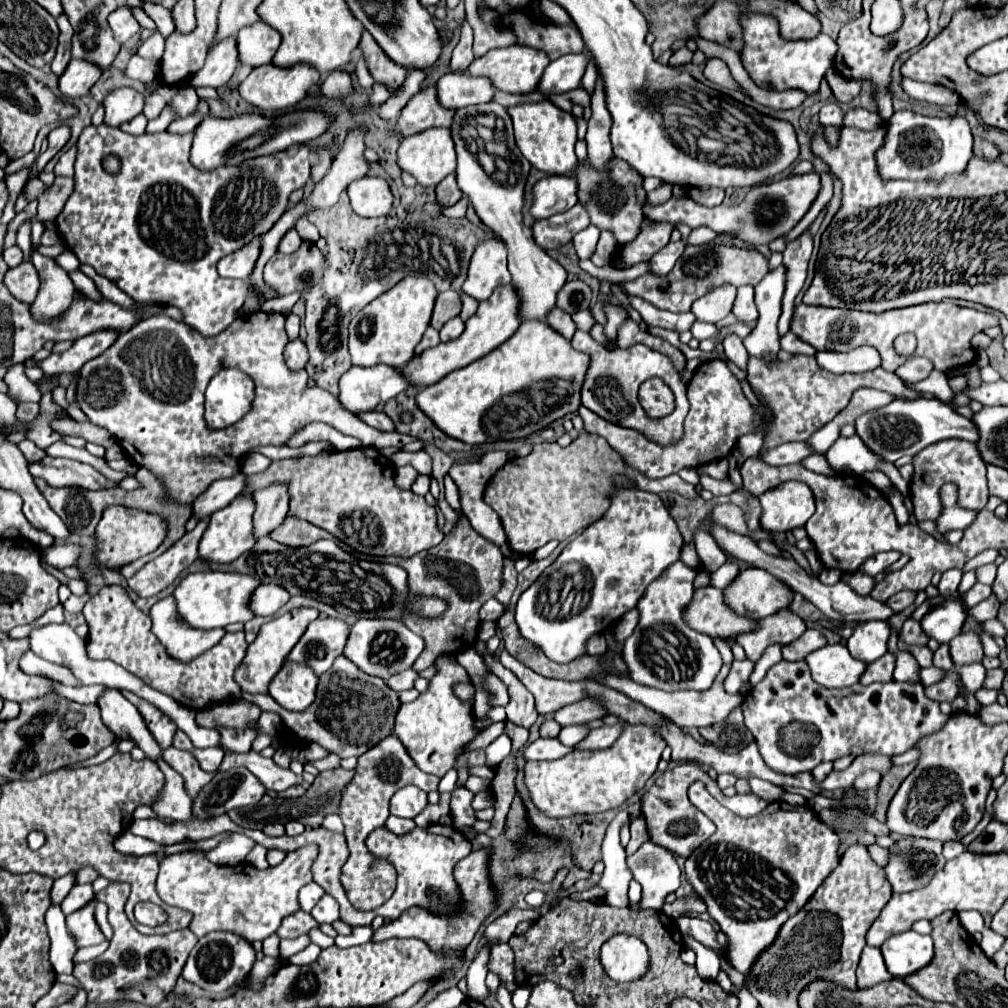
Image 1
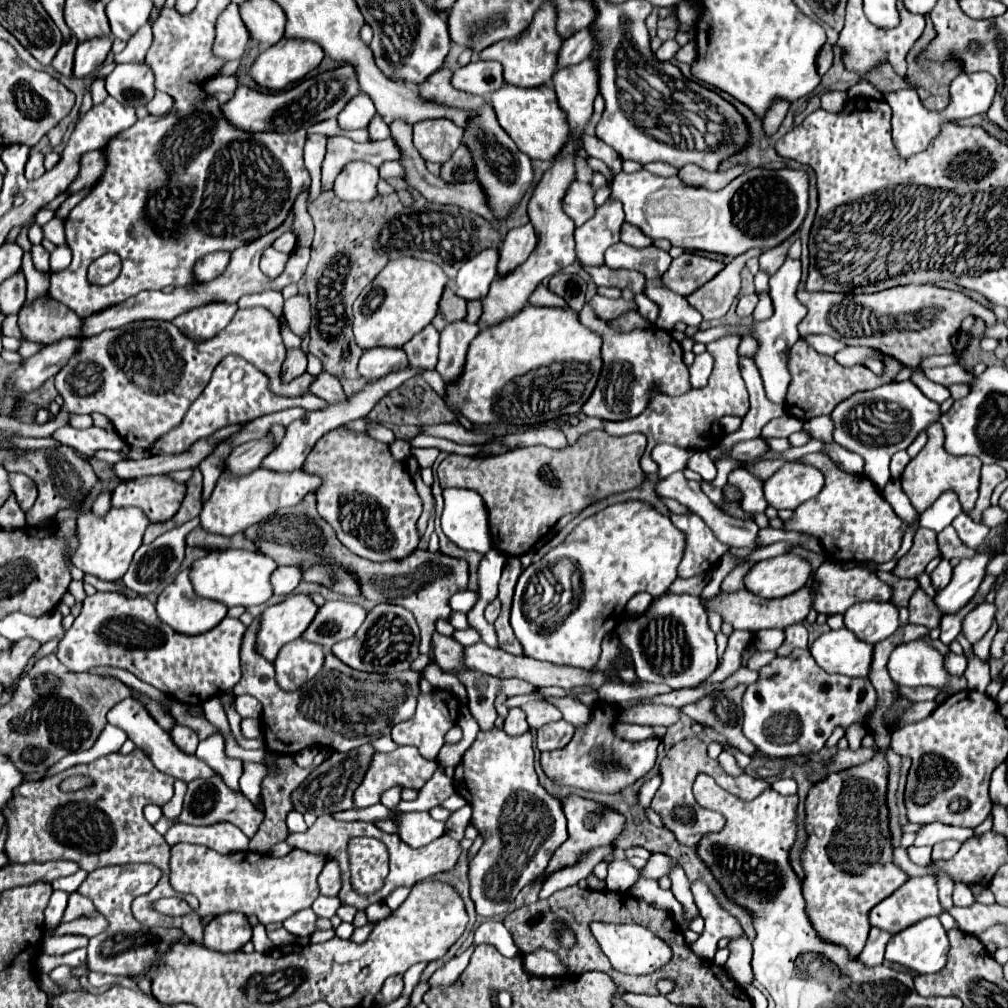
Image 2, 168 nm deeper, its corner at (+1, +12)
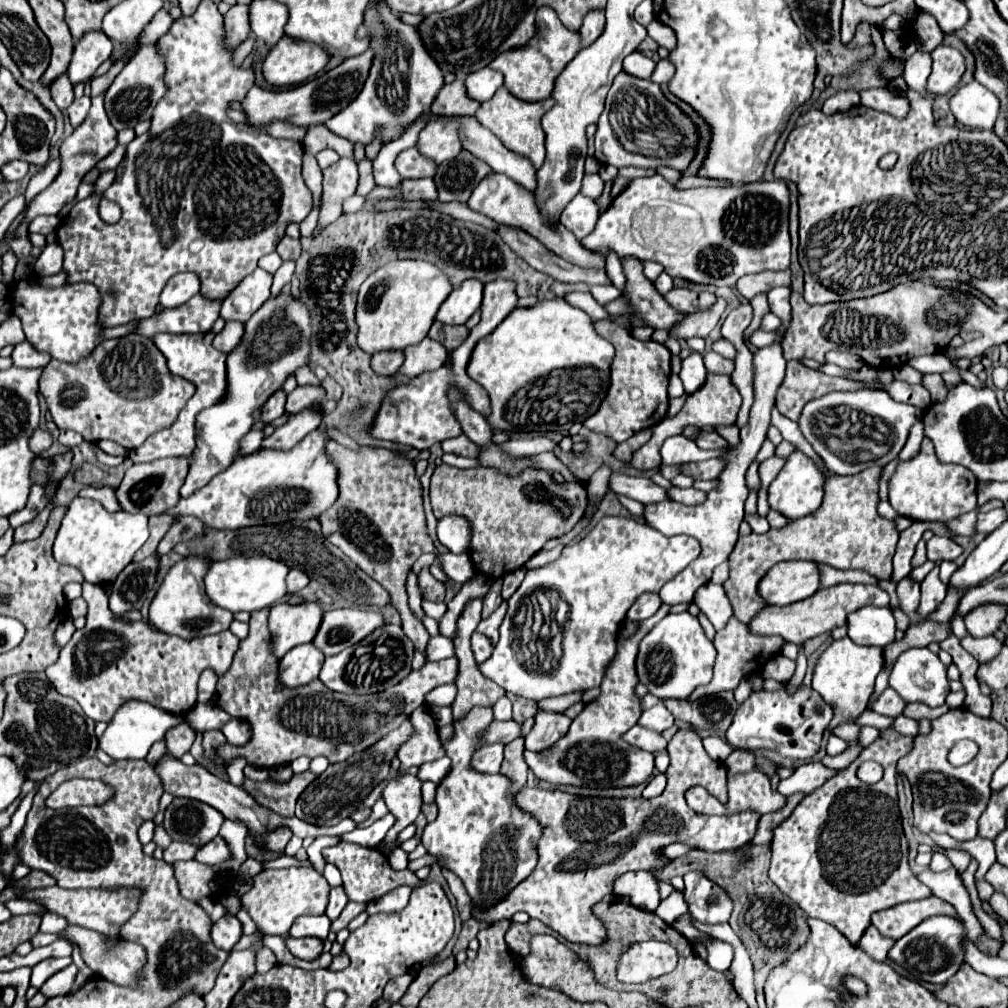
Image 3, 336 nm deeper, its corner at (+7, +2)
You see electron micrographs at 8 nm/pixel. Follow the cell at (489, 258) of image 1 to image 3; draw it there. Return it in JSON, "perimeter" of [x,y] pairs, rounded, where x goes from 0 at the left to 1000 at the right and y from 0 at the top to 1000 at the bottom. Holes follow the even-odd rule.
{"perimeter":[[[459,278],[459,282],[451,286],[438,302],[434,317],[438,317],[439,321],[461,321],[467,315],[467,312],[477,304],[477,296],[477,278]]]}

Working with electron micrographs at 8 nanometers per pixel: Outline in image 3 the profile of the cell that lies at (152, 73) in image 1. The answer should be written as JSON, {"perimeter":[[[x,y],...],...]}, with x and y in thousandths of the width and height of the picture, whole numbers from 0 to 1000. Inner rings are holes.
{"perimeter":[[[82,95],[81,97],[73,99],[66,109],[68,120],[72,127],[75,127],[82,119],[84,119],[89,106],[90,97],[87,95]]]}

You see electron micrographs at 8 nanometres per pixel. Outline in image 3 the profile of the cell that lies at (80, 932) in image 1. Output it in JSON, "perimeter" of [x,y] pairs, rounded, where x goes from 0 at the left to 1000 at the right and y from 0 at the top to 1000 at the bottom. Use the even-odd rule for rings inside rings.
{"perimeter":[[[49,950],[49,952],[43,952],[39,954],[37,958],[33,958],[33,966],[31,966],[31,978],[35,980],[41,980],[43,974],[53,968],[55,964],[63,962],[64,958],[68,958],[72,954],[72,950]]]}

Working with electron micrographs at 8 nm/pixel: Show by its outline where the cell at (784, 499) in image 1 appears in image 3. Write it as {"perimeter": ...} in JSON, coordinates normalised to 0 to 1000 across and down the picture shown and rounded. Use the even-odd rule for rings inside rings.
{"perimeter":[[[789,446],[781,454],[781,460],[777,462],[777,466],[771,470],[771,474],[763,482],[763,502],[767,506],[775,508],[777,512],[781,512],[783,516],[801,512],[801,510],[809,508],[816,496],[816,476],[818,476],[818,472],[811,466],[809,458],[805,454],[801,454],[795,446]]]}

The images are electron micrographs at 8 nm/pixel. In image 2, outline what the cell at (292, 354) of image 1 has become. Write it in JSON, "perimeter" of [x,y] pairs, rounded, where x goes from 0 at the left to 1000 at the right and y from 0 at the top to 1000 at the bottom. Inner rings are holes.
{"perimeter":[[[285,347],[285,355],[279,365],[279,377],[289,379],[295,373],[299,373],[305,365],[305,353],[303,347]]]}

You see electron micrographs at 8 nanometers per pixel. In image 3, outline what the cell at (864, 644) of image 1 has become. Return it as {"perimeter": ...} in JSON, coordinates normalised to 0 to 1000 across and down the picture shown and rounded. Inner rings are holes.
{"perimeter":[[[856,601],[840,611],[840,631],[852,641],[880,641],[888,635],[888,613],[884,603]]]}

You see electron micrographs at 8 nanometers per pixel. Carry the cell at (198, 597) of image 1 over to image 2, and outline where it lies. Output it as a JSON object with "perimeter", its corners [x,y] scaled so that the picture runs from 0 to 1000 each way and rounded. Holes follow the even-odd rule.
{"perimeter":[[[229,544],[221,548],[207,548],[199,556],[195,556],[189,562],[189,577],[195,589],[199,589],[201,593],[211,593],[215,597],[221,597],[223,601],[247,603],[253,599],[261,599],[271,591],[267,573],[273,563],[275,563],[275,558],[265,550]]]}

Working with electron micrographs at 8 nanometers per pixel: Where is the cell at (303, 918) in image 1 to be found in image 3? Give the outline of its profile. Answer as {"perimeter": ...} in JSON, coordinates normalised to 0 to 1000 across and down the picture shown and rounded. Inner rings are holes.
{"perimeter":[[[283,929],[283,937],[285,940],[301,952],[311,952],[318,946],[320,937],[316,931],[291,931],[291,929]]]}

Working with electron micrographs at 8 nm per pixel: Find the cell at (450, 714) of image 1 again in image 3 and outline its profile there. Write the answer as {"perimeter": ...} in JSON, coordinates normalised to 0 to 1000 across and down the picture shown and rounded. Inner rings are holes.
{"perimeter":[[[416,700],[406,710],[406,716],[410,720],[410,726],[394,746],[394,752],[398,754],[398,764],[406,764],[408,760],[418,760],[422,756],[439,752],[441,746],[428,704],[424,700]]]}

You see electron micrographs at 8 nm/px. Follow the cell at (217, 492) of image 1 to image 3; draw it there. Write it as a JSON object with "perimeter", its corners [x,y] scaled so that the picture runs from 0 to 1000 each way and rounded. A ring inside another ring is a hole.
{"perimeter":[[[309,403],[309,405],[305,405],[305,407],[297,409],[297,411],[291,411],[285,421],[275,425],[269,433],[265,433],[261,437],[259,444],[281,444],[281,446],[291,444],[307,429],[316,425],[318,415],[320,415],[320,411],[314,407],[314,403]]]}

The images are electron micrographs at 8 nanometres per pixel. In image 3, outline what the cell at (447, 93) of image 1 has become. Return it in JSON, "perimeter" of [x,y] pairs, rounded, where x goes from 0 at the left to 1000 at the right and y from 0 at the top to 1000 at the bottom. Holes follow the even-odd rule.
{"perimeter":[[[477,67],[461,77],[463,95],[473,101],[485,99],[499,85],[499,73],[487,67]]]}

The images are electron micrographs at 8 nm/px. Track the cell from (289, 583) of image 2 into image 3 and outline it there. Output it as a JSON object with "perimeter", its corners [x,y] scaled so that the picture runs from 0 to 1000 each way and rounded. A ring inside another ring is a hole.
{"perimeter":[[[289,565],[287,569],[285,569],[285,589],[295,589],[301,581],[305,581],[307,579],[307,573],[301,569],[301,567],[297,567],[297,565]]]}

